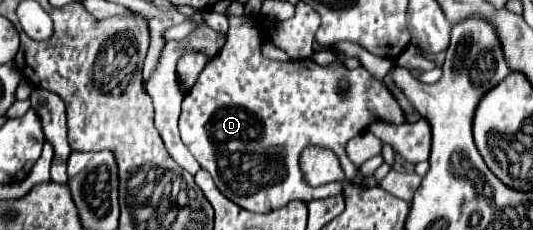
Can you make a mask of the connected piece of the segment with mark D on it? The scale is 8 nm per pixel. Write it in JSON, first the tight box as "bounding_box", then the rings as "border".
{"bounding_box":[180,17,406,213],"border":[[[228,17],[228,19],[230,19],[230,29],[226,33],[228,41],[224,49],[216,57],[212,57],[198,75],[198,81],[190,89],[190,95],[186,95],[182,101],[182,115],[180,115],[180,135],[184,145],[196,157],[196,161],[206,171],[210,171],[222,195],[226,195],[230,201],[234,201],[236,205],[248,211],[268,213],[278,207],[284,207],[294,199],[312,201],[344,193],[344,181],[334,181],[320,187],[312,187],[310,183],[304,181],[304,173],[300,167],[300,153],[310,145],[334,151],[342,165],[346,181],[359,185],[362,181],[360,170],[346,157],[344,151],[348,139],[366,133],[380,115],[382,121],[390,121],[392,125],[406,123],[398,99],[390,93],[384,81],[374,79],[364,67],[358,67],[350,71],[350,95],[342,95],[340,65],[318,65],[312,59],[300,59],[300,61],[296,59],[288,63],[264,59],[260,55],[262,37],[256,23],[250,17]]]}

